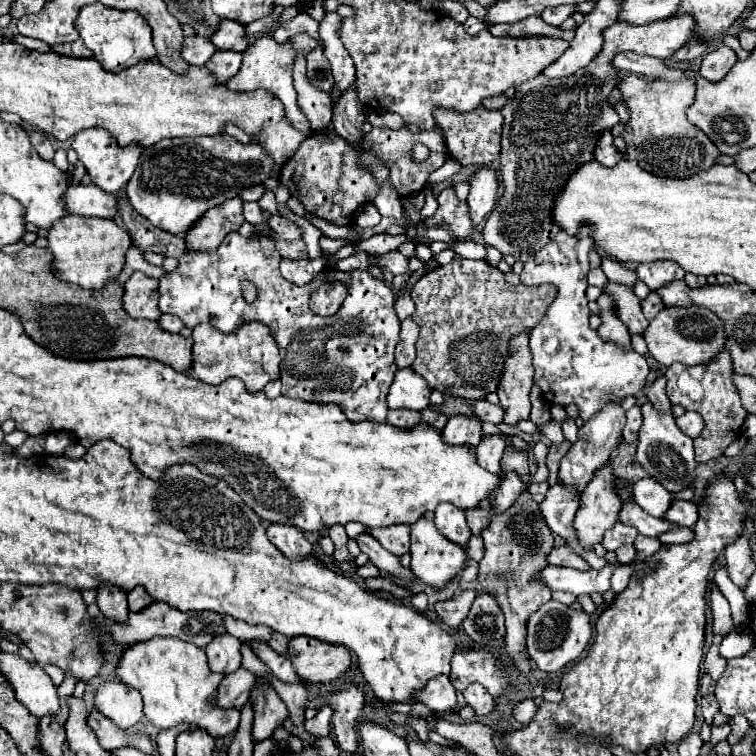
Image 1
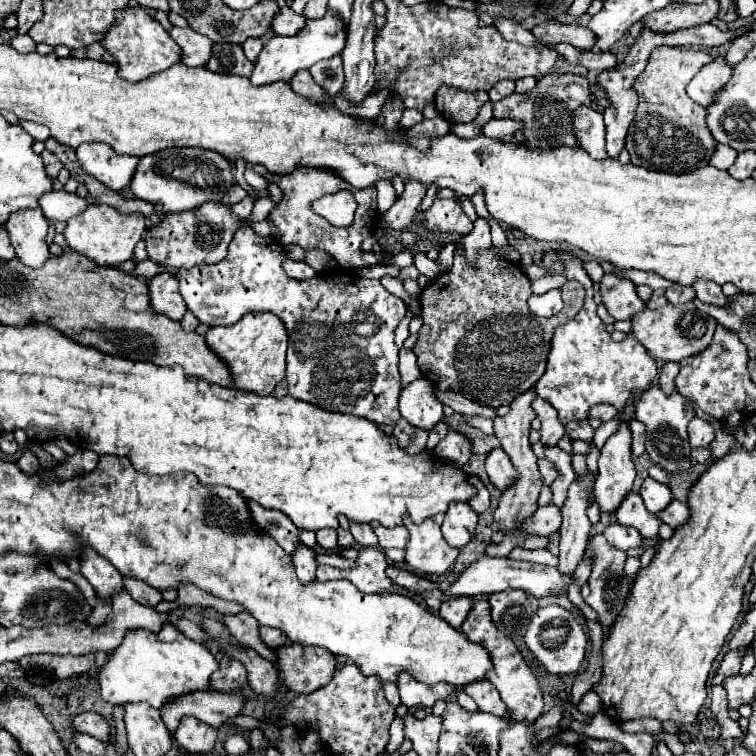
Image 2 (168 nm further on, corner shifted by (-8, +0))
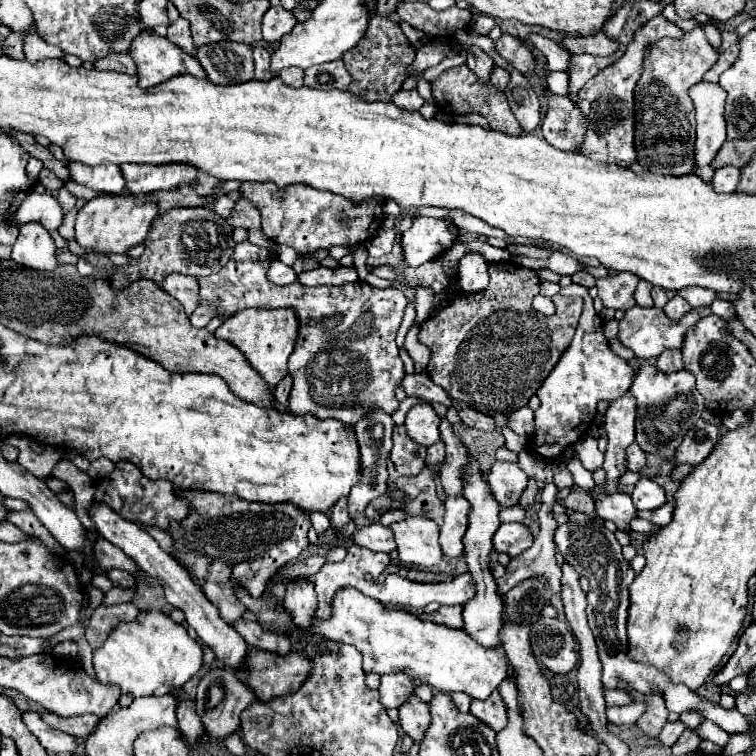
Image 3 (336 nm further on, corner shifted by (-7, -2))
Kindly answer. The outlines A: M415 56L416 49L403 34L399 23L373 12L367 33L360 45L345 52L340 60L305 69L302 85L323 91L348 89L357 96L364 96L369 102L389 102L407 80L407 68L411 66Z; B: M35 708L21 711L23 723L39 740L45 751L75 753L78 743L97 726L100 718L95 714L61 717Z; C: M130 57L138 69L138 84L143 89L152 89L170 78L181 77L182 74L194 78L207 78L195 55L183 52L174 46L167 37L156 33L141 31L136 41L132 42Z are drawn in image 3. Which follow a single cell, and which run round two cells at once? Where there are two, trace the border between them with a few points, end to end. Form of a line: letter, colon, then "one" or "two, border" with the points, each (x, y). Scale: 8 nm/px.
A: two, border (342, 59), (344, 66), (352, 77), (348, 89)
B: two, border (40, 712), (40, 717), (52, 728), (69, 733), (79, 741)
C: one

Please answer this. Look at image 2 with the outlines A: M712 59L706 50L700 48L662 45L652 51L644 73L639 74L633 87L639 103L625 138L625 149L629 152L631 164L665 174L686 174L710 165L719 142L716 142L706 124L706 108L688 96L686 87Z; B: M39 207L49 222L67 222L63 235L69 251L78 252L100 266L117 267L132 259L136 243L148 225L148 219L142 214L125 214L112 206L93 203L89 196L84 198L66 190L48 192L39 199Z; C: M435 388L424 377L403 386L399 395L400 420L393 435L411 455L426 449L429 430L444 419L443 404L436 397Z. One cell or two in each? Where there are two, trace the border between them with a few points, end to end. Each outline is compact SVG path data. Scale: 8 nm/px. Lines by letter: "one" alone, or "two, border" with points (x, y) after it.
A: one
B: two, border (92, 202), (80, 214), (70, 217), (66, 221)
C: two, border (401, 417), (413, 425), (428, 431)

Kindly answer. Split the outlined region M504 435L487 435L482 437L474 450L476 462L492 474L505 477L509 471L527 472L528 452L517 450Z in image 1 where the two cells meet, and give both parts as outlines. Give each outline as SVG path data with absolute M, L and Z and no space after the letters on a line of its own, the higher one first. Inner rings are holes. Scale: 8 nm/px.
M483 435L479 446L474 450L479 466L492 474L500 474L500 460L508 440L504 435Z
M510 442L507 443L504 455L500 460L500 476L505 477L509 471L517 471L520 473L527 472L528 452L526 450L517 450Z

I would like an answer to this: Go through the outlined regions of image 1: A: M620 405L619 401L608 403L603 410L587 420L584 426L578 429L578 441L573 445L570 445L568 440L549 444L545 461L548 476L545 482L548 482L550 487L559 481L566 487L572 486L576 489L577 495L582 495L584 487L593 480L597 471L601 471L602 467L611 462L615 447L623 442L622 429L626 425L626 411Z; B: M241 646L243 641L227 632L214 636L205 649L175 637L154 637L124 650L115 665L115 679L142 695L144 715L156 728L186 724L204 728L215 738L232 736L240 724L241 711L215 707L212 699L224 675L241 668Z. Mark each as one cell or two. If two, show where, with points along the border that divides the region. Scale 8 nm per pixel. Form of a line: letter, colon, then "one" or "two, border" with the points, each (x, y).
A: two, border (571, 445), (559, 462), (558, 480)
B: two, border (205, 649), (208, 665), (215, 672), (220, 672), (223, 675)

